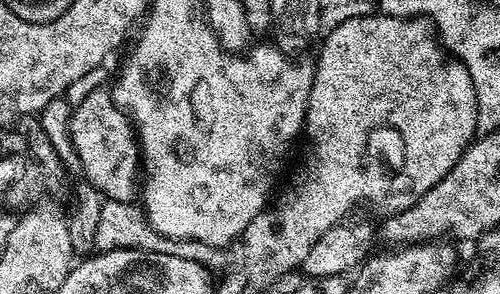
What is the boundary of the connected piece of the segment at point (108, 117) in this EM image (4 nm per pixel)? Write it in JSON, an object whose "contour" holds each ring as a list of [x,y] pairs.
{"contour":[[[106,89],[89,93],[80,105],[70,112],[70,133],[72,145],[80,157],[81,174],[84,179],[106,199],[115,199],[121,203],[131,202],[140,191],[140,148],[137,134],[126,114],[118,110],[113,94]]]}

